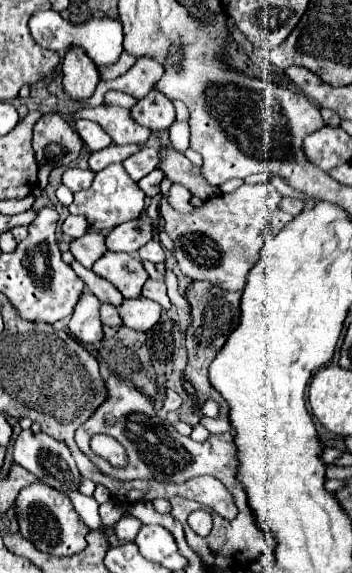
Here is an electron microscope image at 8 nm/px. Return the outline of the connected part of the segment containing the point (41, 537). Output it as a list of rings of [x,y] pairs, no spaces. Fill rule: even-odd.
[[[34,483],[22,489],[16,499],[16,517],[20,523],[20,535],[44,553],[66,557],[86,547],[86,535],[90,529],[80,521],[80,515],[74,513],[68,495],[52,489],[50,485]]]

